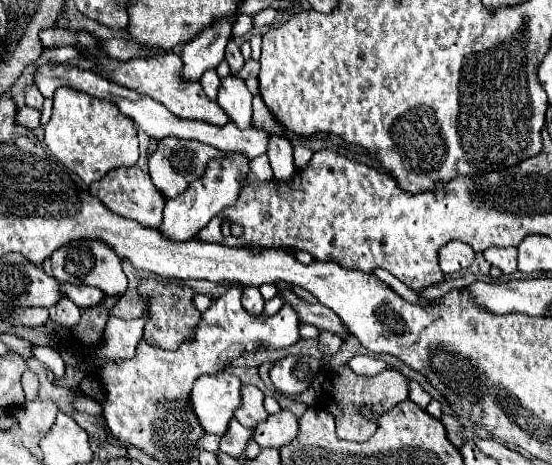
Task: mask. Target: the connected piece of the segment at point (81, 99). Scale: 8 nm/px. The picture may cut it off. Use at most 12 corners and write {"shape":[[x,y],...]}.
{"shape":[[73,88],[53,96],[51,154],[85,184],[139,158],[135,124]]}

